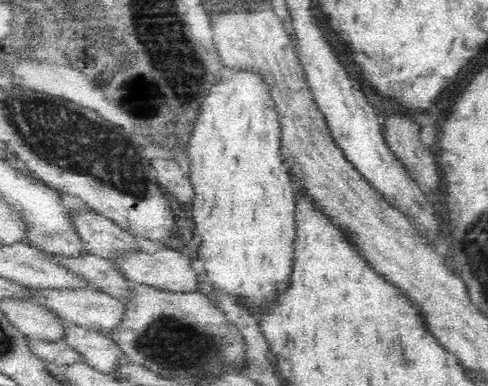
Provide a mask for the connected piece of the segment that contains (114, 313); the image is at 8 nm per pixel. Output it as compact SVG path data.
M24 285L22 295L32 303L46 308L63 322L80 324L90 329L98 329L103 333L106 333L110 327L118 325L124 311L124 304L119 298L98 291L90 285L82 285L82 287L27 287Z

